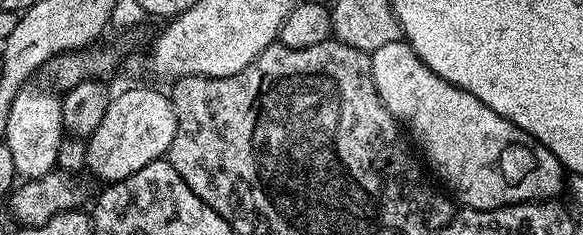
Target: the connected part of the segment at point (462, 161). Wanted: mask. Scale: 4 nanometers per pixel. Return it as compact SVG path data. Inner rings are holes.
M404 39L387 42L387 46L379 46L379 50L371 55L371 74L375 78L375 90L383 106L387 106L389 113L403 126L411 140L413 135L412 143L421 147L420 155L423 160L425 155L424 163L428 171L452 193L458 205L475 210L491 210L505 208L508 204L549 202L557 198L561 192L563 165L534 136L527 134L507 118L495 114L495 110L479 102L475 94L436 76Z

